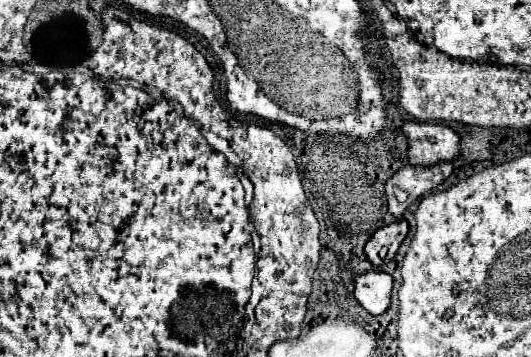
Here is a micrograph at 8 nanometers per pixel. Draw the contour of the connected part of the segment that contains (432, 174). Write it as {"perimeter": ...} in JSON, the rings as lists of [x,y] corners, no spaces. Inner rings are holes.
{"perimeter":[[[412,165],[400,169],[390,181],[386,183],[386,197],[388,197],[388,211],[400,219],[402,213],[422,195],[436,189],[442,181],[446,181],[452,173],[452,165],[434,165],[432,169],[414,169]],[[394,189],[404,189],[408,193],[406,203],[398,203],[394,197]]]}

